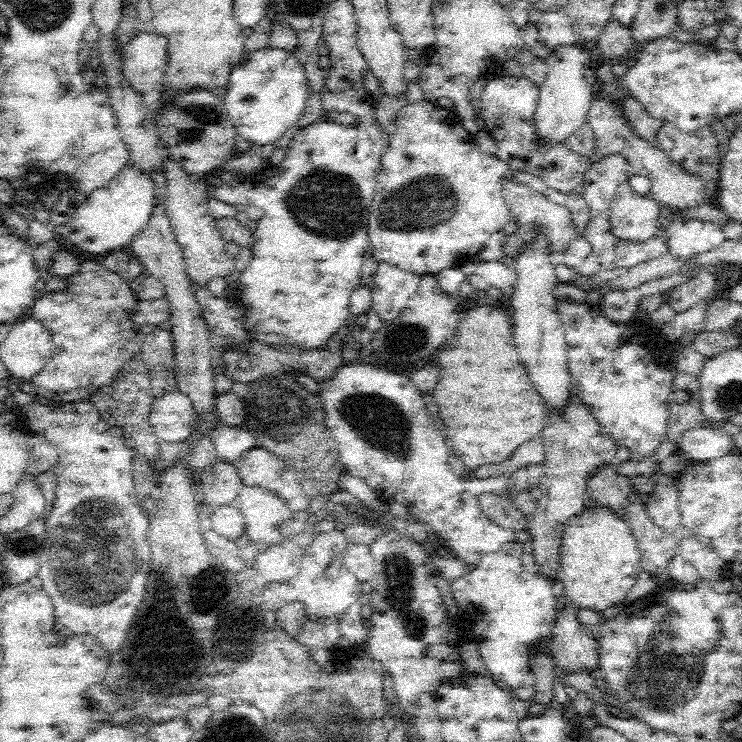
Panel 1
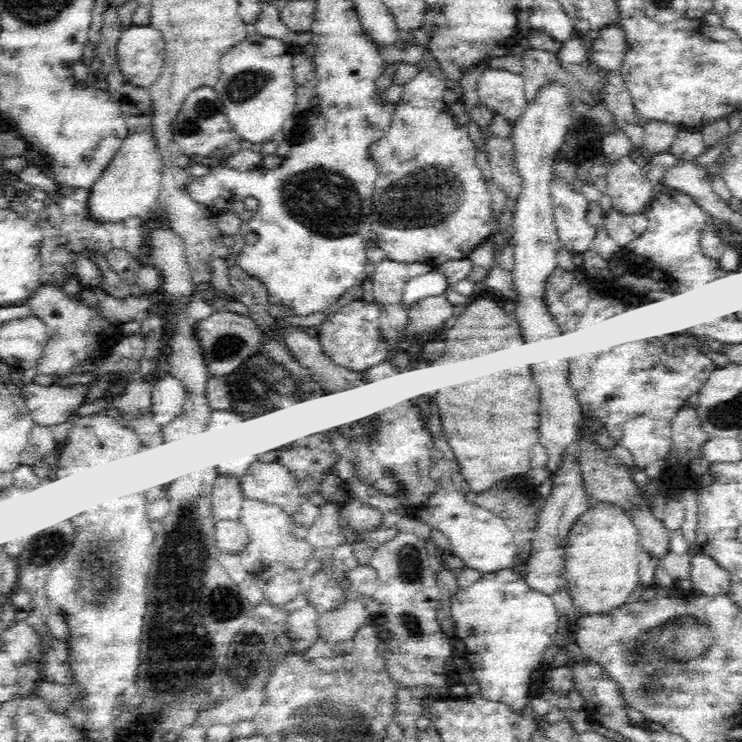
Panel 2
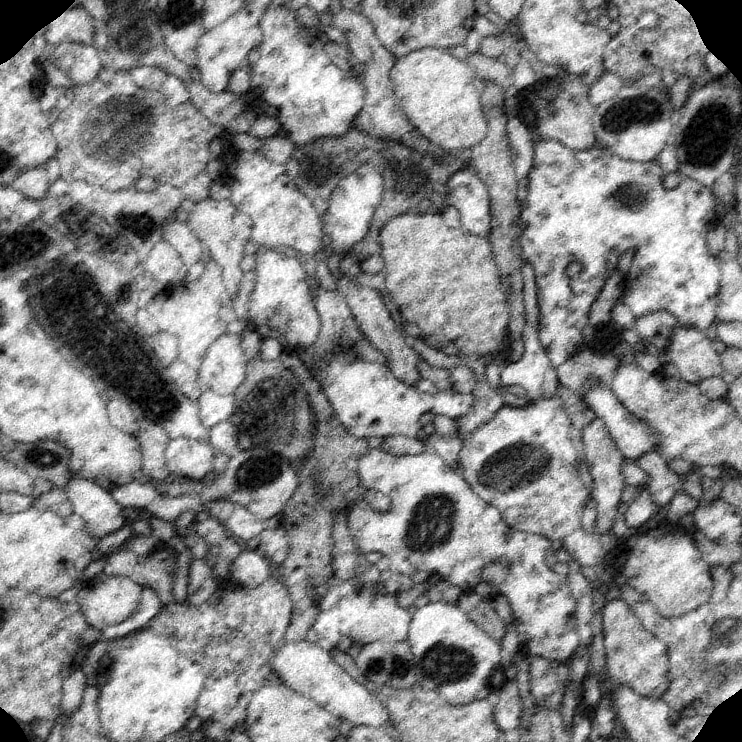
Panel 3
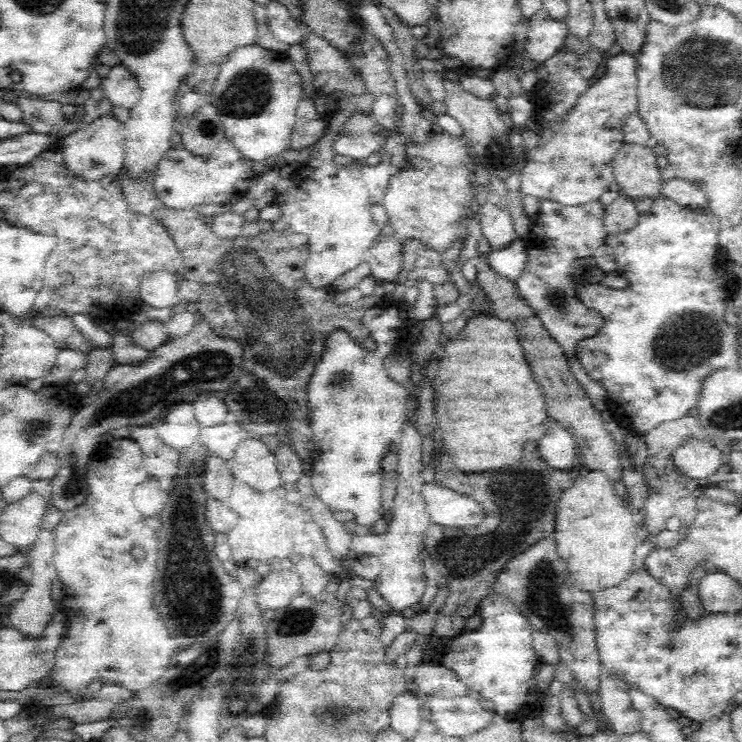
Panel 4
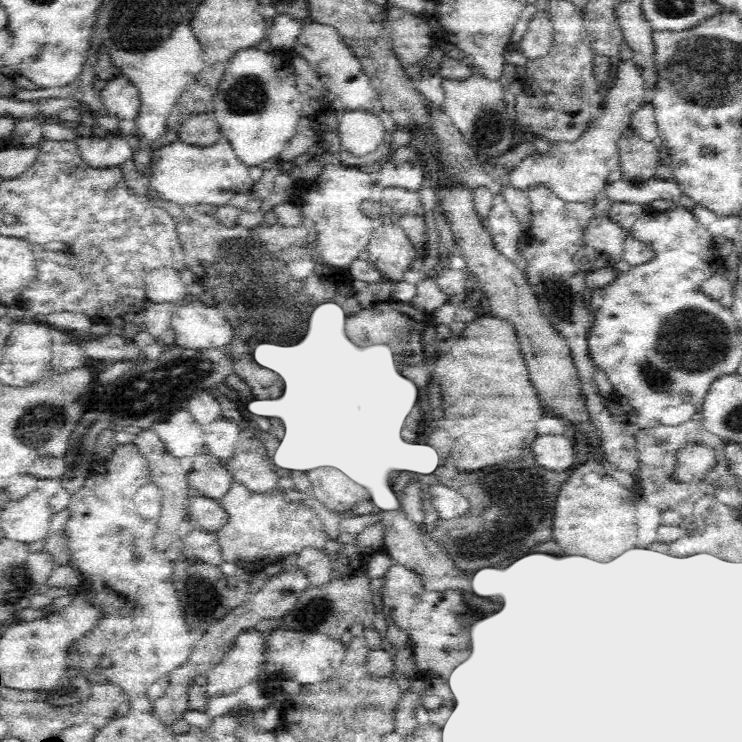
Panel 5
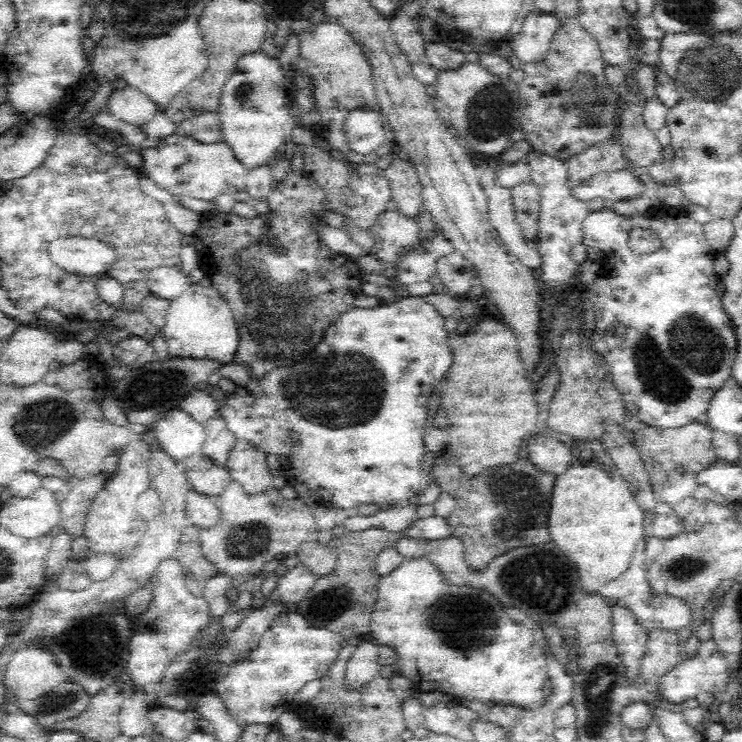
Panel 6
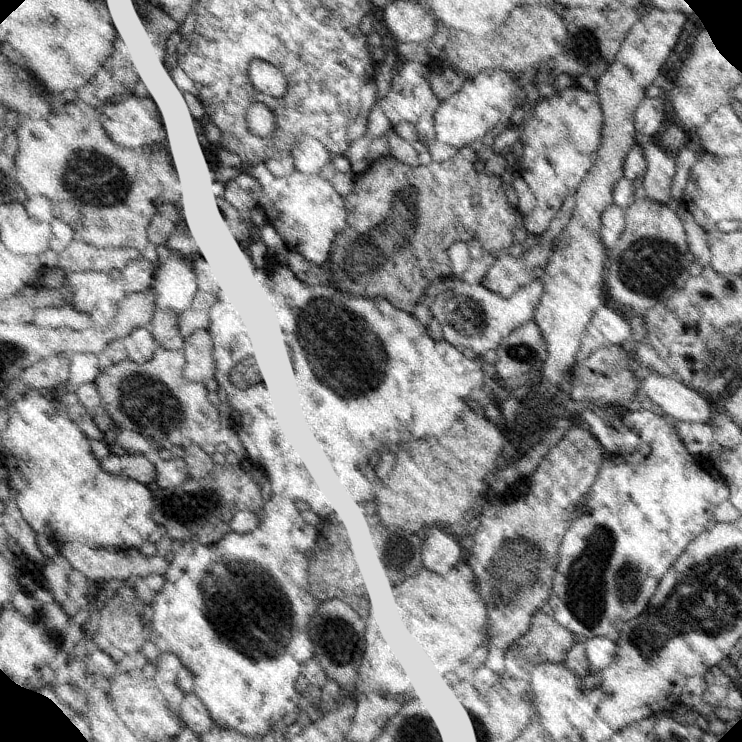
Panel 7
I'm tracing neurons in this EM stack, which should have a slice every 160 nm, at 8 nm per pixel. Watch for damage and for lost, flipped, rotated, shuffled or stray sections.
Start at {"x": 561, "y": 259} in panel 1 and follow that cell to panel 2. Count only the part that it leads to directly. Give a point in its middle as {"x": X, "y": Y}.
{"x": 570, "y": 209}

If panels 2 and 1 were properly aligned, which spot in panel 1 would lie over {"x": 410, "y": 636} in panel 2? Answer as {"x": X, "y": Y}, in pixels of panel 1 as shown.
{"x": 405, "y": 620}

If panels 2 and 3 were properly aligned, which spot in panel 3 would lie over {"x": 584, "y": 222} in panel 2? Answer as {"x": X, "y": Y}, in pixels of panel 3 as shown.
{"x": 626, "y": 343}

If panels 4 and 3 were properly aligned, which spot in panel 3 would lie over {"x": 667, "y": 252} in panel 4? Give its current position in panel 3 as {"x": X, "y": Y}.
{"x": 675, "y": 278}

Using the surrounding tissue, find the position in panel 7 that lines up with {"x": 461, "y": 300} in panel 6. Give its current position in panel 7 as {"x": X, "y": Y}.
{"x": 492, "y": 383}

